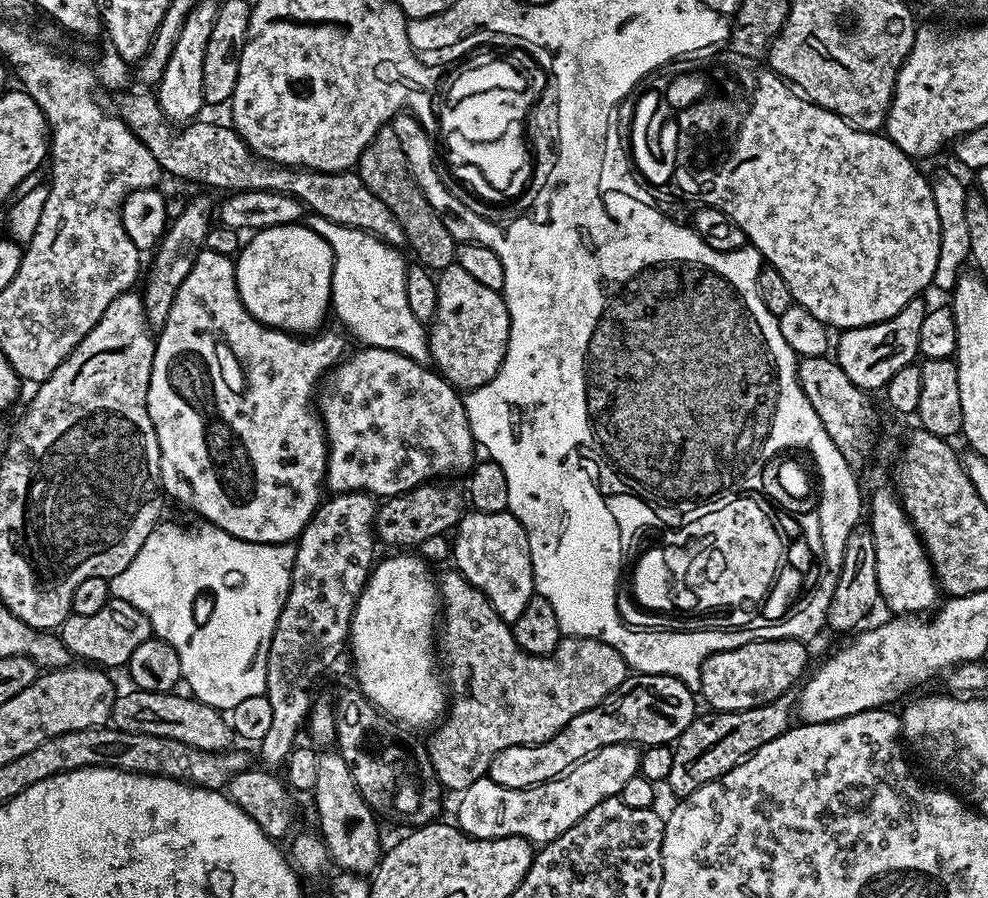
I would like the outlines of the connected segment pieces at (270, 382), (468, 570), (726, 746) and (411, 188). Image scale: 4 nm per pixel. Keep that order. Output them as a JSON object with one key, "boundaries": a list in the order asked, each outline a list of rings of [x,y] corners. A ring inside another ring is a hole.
{"boundaries":[[[[207,250],[200,251],[190,274],[186,274],[186,282],[178,286],[178,298],[174,298],[174,306],[170,306],[170,318],[166,318],[164,327],[159,329],[155,337],[156,353],[148,387],[148,413],[150,422],[154,422],[154,434],[158,434],[160,486],[171,499],[173,496],[178,503],[193,508],[198,515],[204,516],[200,518],[207,523],[226,530],[226,534],[239,540],[255,544],[286,544],[299,537],[301,530],[308,525],[310,518],[320,507],[322,503],[320,491],[323,493],[326,488],[324,475],[328,465],[328,442],[324,435],[324,422],[320,419],[314,397],[326,373],[335,368],[346,355],[343,338],[336,332],[328,331],[321,330],[301,338],[299,335],[283,332],[281,328],[267,328],[248,313],[238,294],[233,257],[214,254]]],[[[468,510],[460,517],[454,529],[455,536],[456,541],[452,544],[455,571],[480,588],[490,606],[494,606],[497,614],[511,626],[522,615],[522,610],[526,610],[526,602],[530,602],[536,587],[526,530],[509,511],[486,514]]],[[[783,695],[761,708],[737,712],[708,710],[705,711],[705,716],[704,713],[697,714],[690,726],[686,726],[686,730],[682,730],[682,734],[674,742],[674,763],[670,765],[666,787],[676,798],[686,797],[706,782],[717,780],[722,774],[738,766],[750,753],[758,751],[766,742],[788,731],[794,724],[794,704],[788,699],[787,695]]],[[[392,127],[383,128],[378,130],[378,134],[374,134],[370,146],[362,150],[360,161],[354,170],[362,178],[362,182],[366,182],[367,188],[389,208],[390,214],[398,218],[398,226],[402,226],[407,247],[412,247],[412,252],[416,255],[413,257],[419,263],[433,270],[456,263],[458,241],[450,234],[450,230],[446,230],[446,222],[438,218],[434,206],[426,202],[426,194],[422,194],[416,181],[416,173],[409,166],[398,134],[394,134]]]]}

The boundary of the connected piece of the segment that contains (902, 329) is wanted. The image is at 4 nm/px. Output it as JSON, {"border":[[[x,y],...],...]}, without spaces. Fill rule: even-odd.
{"border":[[[923,299],[911,300],[898,314],[889,320],[883,320],[861,328],[845,328],[834,340],[834,359],[838,366],[854,382],[854,386],[865,390],[883,389],[884,385],[894,378],[895,372],[902,366],[913,363],[918,356],[918,329],[922,326],[922,318],[926,311]]]}

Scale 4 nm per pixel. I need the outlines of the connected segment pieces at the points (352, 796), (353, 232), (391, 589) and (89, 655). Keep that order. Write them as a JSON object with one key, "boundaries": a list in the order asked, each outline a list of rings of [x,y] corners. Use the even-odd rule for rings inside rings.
{"boundaries":[[[[339,750],[319,753],[318,782],[314,782],[310,800],[316,803],[316,816],[320,819],[318,832],[328,849],[329,861],[336,863],[341,872],[355,872],[363,877],[375,872],[382,855],[380,828],[376,825],[378,816],[366,798],[362,798],[358,782],[354,782],[354,774],[350,774],[350,766],[346,766],[346,758],[342,758]]],[[[309,215],[306,223],[313,228],[331,246],[334,254],[334,274],[332,275],[331,311],[354,335],[361,345],[370,348],[394,350],[411,360],[421,362],[429,359],[428,334],[425,325],[414,314],[410,314],[410,306],[406,306],[406,260],[399,256],[393,245],[384,243],[378,237],[357,228],[347,228],[338,222],[330,222],[321,216]]],[[[408,550],[388,555],[392,556],[381,559],[368,573],[352,615],[350,652],[352,648],[355,687],[397,724],[409,730],[431,729],[445,715],[450,700],[438,671],[440,589],[422,557],[412,556],[416,554]]],[[[109,598],[106,606],[94,614],[72,614],[64,619],[58,629],[60,641],[68,647],[77,661],[87,662],[105,670],[123,669],[128,663],[130,654],[142,646],[142,642],[153,639],[154,633],[146,614],[130,602]]]]}

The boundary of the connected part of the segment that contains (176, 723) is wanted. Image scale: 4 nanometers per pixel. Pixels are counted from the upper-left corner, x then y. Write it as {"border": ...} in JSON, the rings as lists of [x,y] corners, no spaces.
{"border":[[[121,691],[112,707],[111,727],[121,728],[130,734],[158,734],[158,738],[174,738],[186,742],[186,746],[198,746],[198,750],[223,752],[233,747],[232,725],[221,709],[197,700],[191,694],[179,696],[179,691],[171,692]]]}

